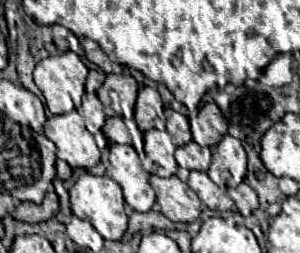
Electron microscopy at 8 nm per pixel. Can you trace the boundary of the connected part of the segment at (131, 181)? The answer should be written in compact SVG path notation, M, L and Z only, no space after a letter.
M102 131L95 134L94 139L102 150L101 163L106 168L105 175L122 186L126 204L136 212L148 212L156 200L148 182L150 174L142 168L136 150L130 145L108 144Z

